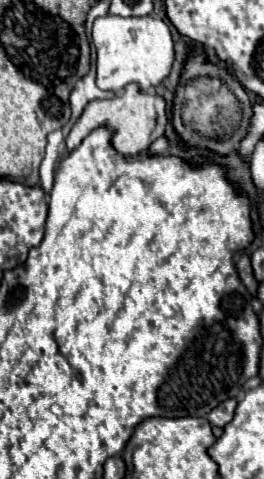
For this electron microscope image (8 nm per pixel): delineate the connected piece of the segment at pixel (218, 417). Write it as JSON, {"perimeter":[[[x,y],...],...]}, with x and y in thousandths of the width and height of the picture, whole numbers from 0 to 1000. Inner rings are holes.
{"perimeter":[[[856,835],[848,843],[833,843],[833,852],[803,856],[780,873],[788,873],[788,881],[795,881],[803,889],[848,894],[848,889],[879,877],[879,868],[886,868],[886,852],[894,852],[894,835]]]}

